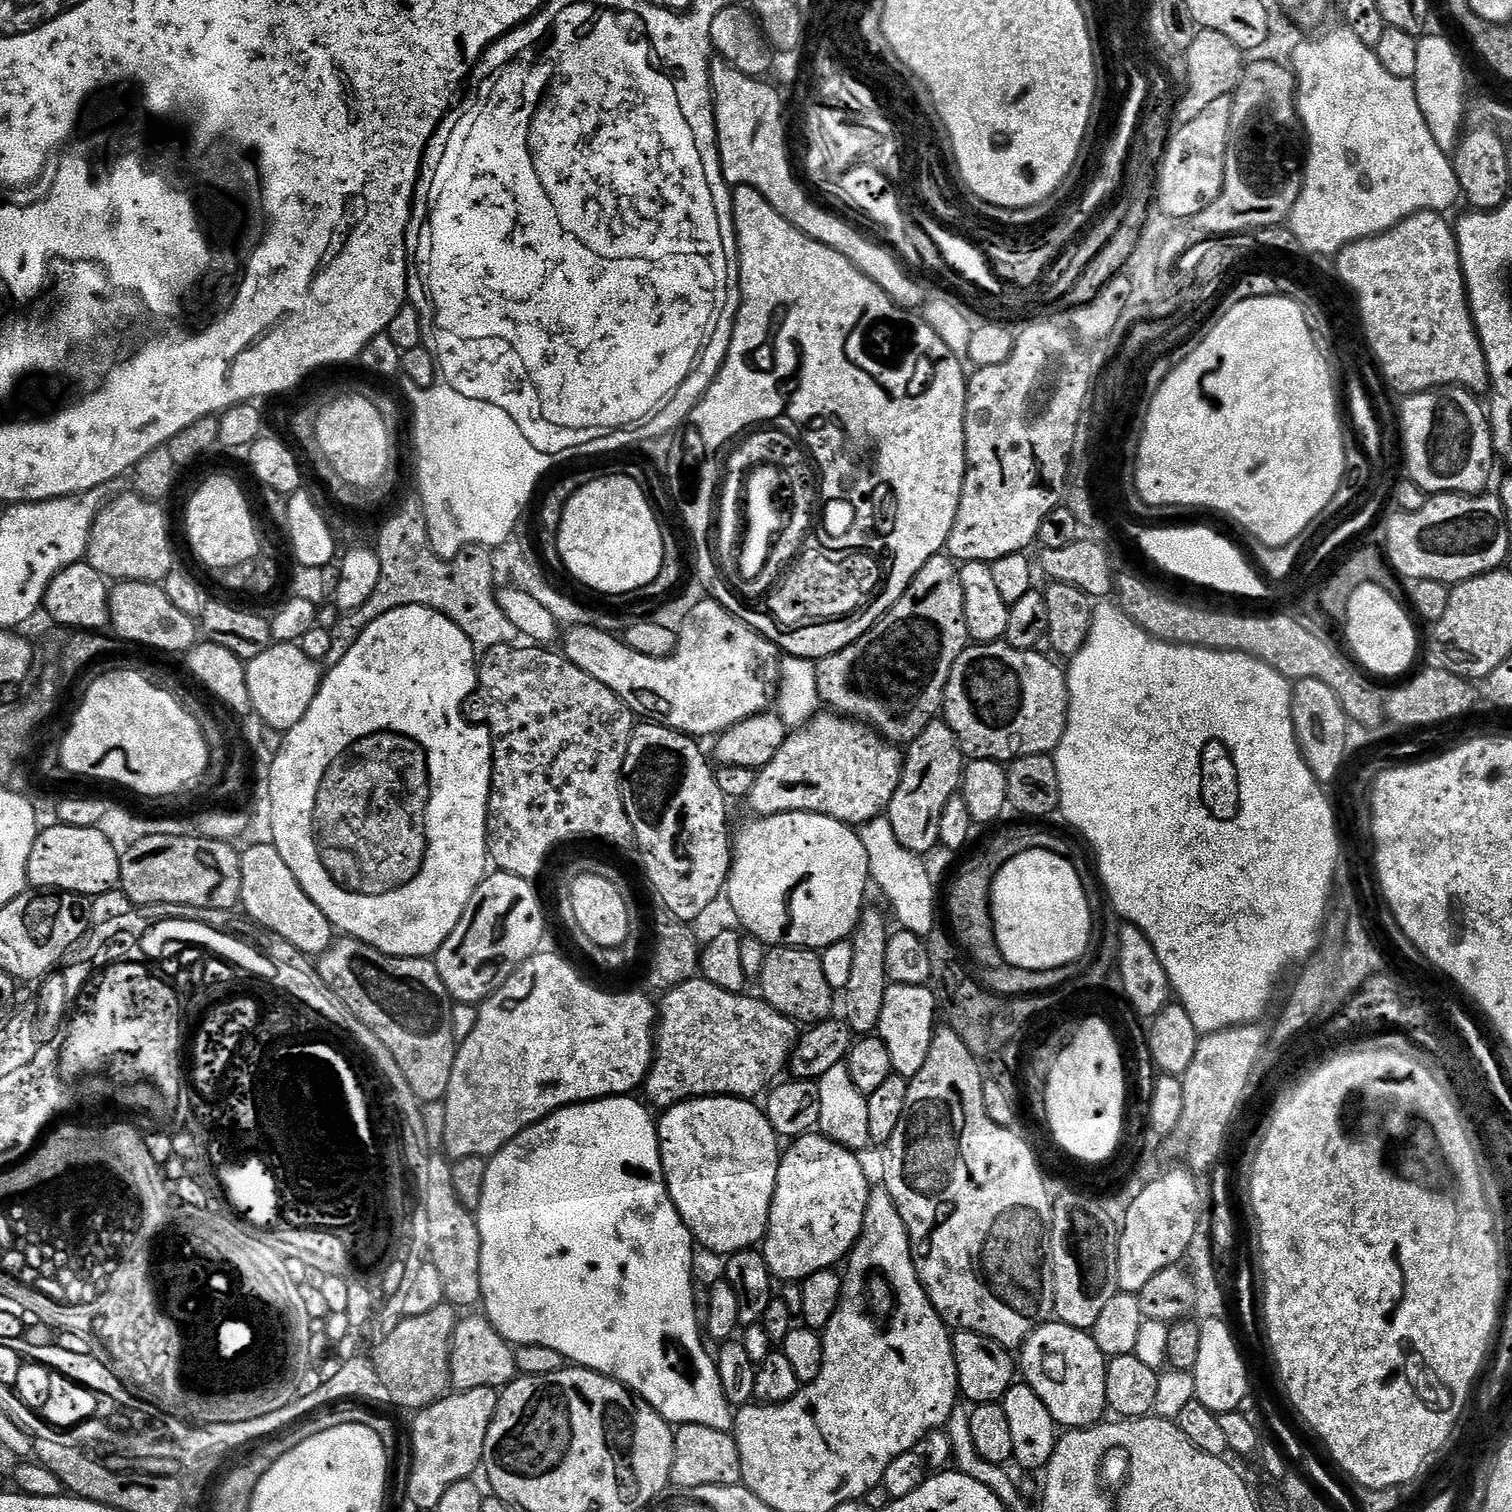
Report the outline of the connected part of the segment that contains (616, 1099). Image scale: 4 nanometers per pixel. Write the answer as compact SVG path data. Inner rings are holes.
M631 1095L608 1096L604 1100L587 1100L584 1104L572 1104L568 1108L559 1108L557 1112L549 1114L545 1120L540 1120L537 1124L531 1124L523 1132L518 1133L501 1152L496 1153L495 1156L488 1160L486 1186L482 1190L482 1202L478 1211L475 1213L476 1225L480 1231L480 1241L482 1242L482 1258L480 1259L480 1281L482 1282L480 1299L482 1301L482 1312L488 1321L496 1327L498 1334L502 1334L502 1338L507 1340L509 1344L513 1346L519 1346L521 1344L550 1346L550 1350L558 1350L558 1354L562 1354L565 1361L571 1362L573 1365L600 1372L603 1376L611 1376L612 1379L619 1380L621 1384L625 1384L627 1388L632 1389L641 1400L646 1401L655 1412L659 1412L660 1416L673 1426L697 1424L698 1426L710 1426L714 1430L732 1432L734 1428L734 1408L733 1405L729 1404L726 1394L722 1390L722 1382L718 1378L718 1370L716 1369L716 1361L713 1353L711 1351L708 1353L704 1349L705 1337L702 1335L702 1329L700 1329L695 1321L692 1285L694 1279L694 1273L692 1273L692 1248L694 1249L692 1232L682 1222L682 1218L670 1198L668 1187L664 1181L664 1167L660 1161L660 1134L657 1121L654 1119L654 1116L652 1120L651 1114L653 1115L653 1113L643 1103L640 1105L638 1101L632 1099L636 1098L633 1098Z

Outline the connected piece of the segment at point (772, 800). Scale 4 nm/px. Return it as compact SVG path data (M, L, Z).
M824 710L813 716L804 728L789 731L786 742L782 742L782 750L770 758L765 768L757 771L746 804L756 811L753 813L757 817L777 816L780 812L813 812L840 820L843 824L863 826L887 813L903 769L904 757L897 745L888 743L859 720Z

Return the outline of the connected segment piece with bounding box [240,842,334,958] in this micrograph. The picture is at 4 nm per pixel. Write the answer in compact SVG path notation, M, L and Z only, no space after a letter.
M265 842L243 849L240 852L240 869L240 904L248 919L259 924L261 928L286 938L290 946L298 946L300 953L308 958L320 957L334 943L331 922L326 914L322 914L322 910L318 910L318 906L314 906L306 890L302 890L298 878L294 878L294 870L286 866L286 861L282 859L282 854L278 854L275 844Z

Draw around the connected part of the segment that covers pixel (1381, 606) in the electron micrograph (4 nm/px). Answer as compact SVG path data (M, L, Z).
M1373 584L1358 586L1358 590L1350 594L1350 606L1346 610L1342 628L1348 635L1355 663L1373 677L1400 676L1403 672L1413 671L1412 663L1416 660L1416 628L1412 625L1413 617L1409 609L1403 603L1400 605L1396 598L1382 586Z

